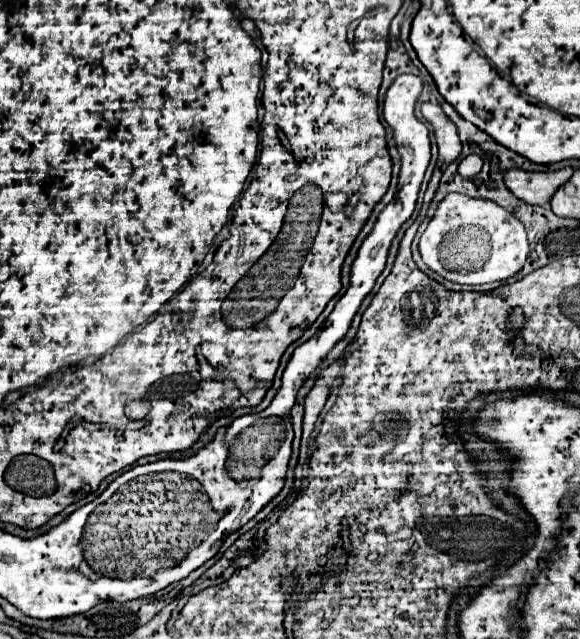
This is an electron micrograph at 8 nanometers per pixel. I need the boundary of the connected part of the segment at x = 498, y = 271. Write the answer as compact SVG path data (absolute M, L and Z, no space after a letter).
M448 194L438 204L418 248L430 270L450 282L470 286L512 278L522 270L530 252L524 224L518 218L492 200L470 198L464 194Z

